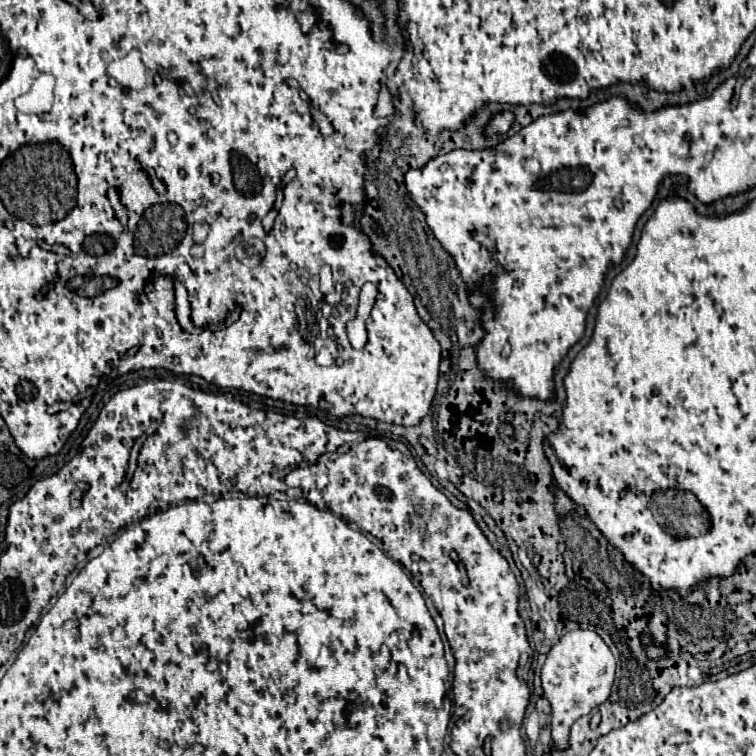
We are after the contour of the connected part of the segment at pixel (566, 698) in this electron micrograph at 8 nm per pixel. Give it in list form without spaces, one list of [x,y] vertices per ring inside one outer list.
[[[573,630],[567,632],[547,654],[547,660],[543,664],[541,670],[541,680],[543,680],[543,692],[545,698],[549,700],[551,708],[553,708],[553,720],[551,720],[551,738],[553,738],[553,746],[557,750],[565,750],[569,748],[569,730],[571,724],[583,716],[589,714],[595,706],[599,706],[601,702],[605,702],[611,694],[611,686],[613,686],[613,676],[615,676],[615,658],[609,650],[609,646],[603,642],[603,638],[593,632],[593,630]]]

